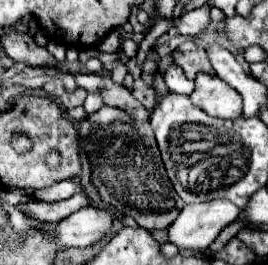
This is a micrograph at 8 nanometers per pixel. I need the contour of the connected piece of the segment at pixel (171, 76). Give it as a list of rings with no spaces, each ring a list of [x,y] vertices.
[[[170,64],[170,68],[166,70],[164,74],[164,80],[166,80],[166,86],[170,92],[176,92],[176,94],[190,94],[194,90],[194,82],[188,80],[182,72],[182,68],[178,68],[176,64]]]

